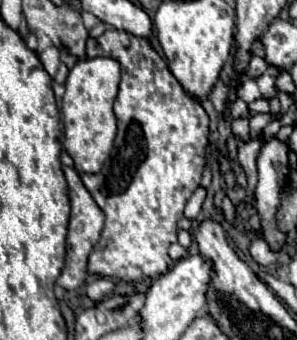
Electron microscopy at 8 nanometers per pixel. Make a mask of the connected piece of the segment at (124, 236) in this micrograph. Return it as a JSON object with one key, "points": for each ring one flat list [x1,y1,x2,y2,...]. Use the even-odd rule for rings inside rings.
{"points":[[107,28,103,36,87,40,87,58,107,56,121,66,121,84,115,98,117,138,111,158,99,174,81,174,89,194,95,198,105,214,105,226,97,246,89,256,89,272,101,276,115,276,121,280,141,280,165,274,171,266,167,254,169,244,177,242,177,222,183,218,183,208,201,182,207,164,207,136,209,118,199,102,189,98,179,82,169,72,165,60,157,54,147,38,135,38,123,30]]}

